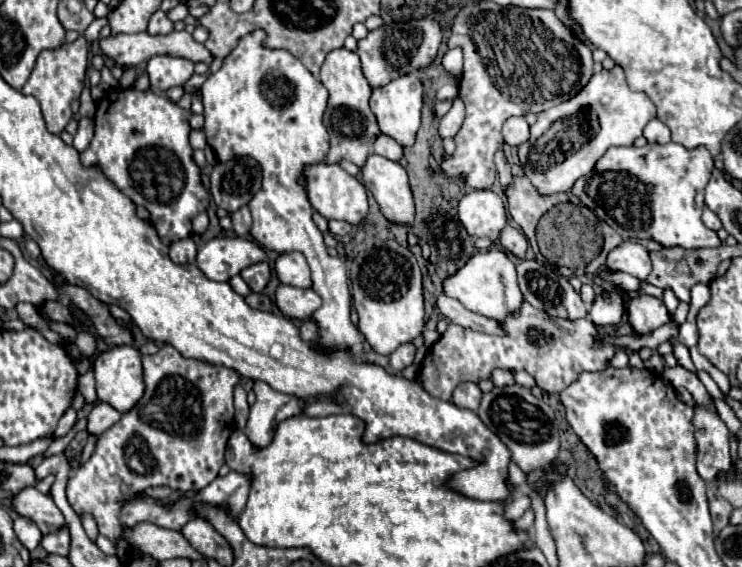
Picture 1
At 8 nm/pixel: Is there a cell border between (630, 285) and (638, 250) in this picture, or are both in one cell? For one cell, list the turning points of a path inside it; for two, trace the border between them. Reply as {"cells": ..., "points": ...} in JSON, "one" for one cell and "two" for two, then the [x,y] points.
{"cells":"two","points":[[610,274],[612,274],[613,272],[627,273],[644,281]]}

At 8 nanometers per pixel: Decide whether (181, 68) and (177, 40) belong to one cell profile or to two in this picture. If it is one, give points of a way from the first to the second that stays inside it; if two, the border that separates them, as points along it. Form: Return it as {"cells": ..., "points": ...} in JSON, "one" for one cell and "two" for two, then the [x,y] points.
{"cells":"two","points":[[143,66],[152,57],[158,55],[183,57],[195,64]]}

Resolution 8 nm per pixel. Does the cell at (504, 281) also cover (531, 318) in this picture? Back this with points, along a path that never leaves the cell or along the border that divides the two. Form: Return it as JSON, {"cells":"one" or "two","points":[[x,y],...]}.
{"cells":"two","points":[[500,322],[506,318],[506,315],[518,311],[525,300]]}

